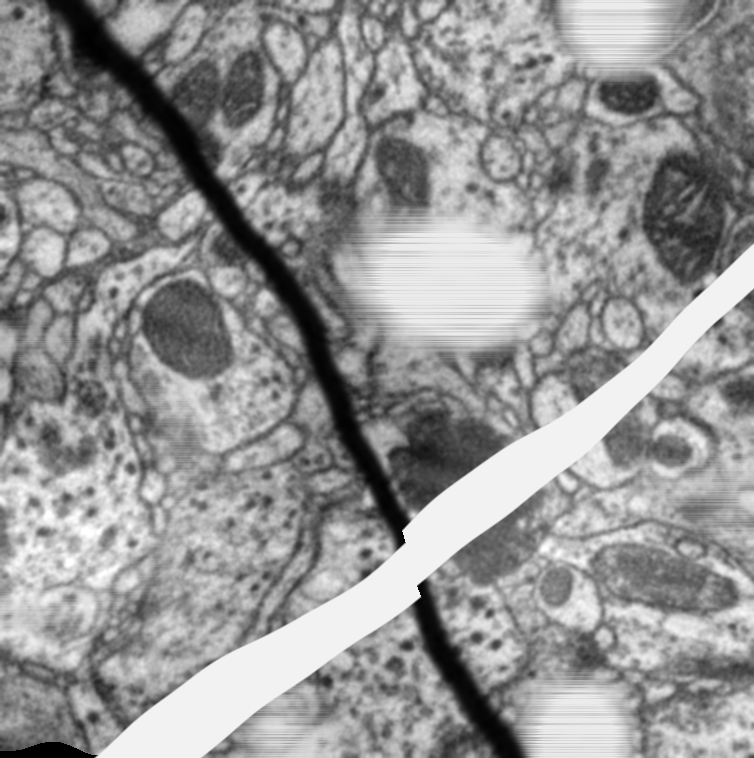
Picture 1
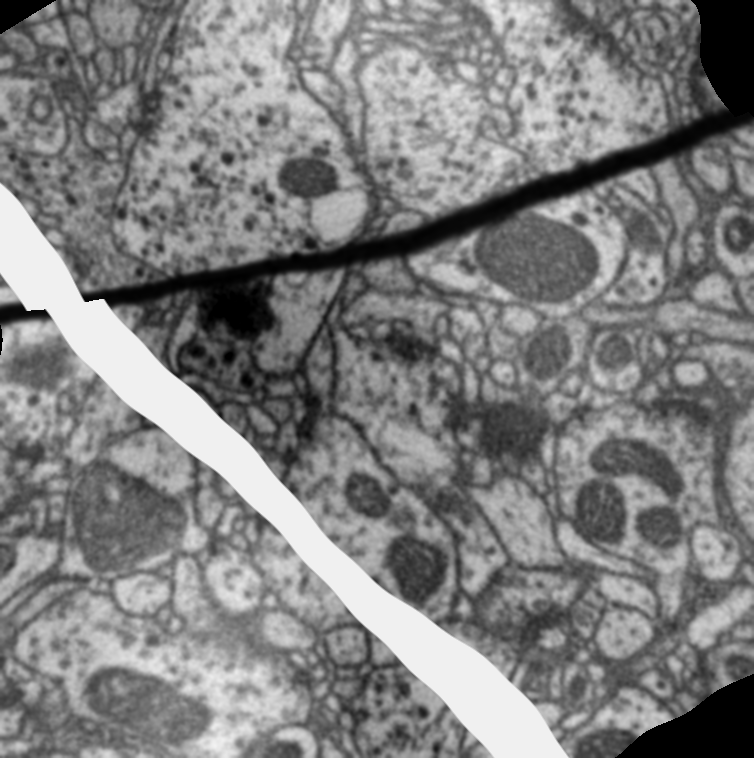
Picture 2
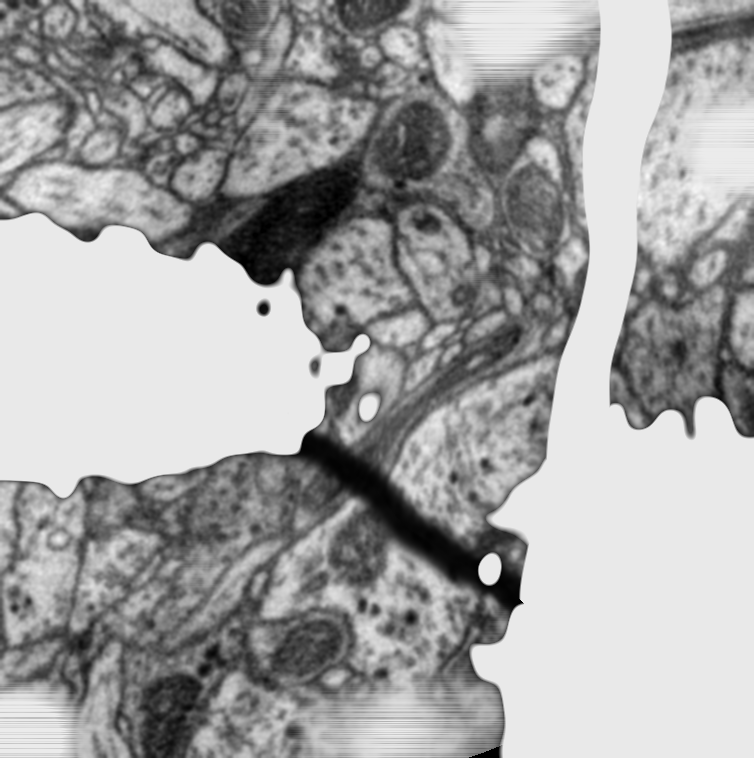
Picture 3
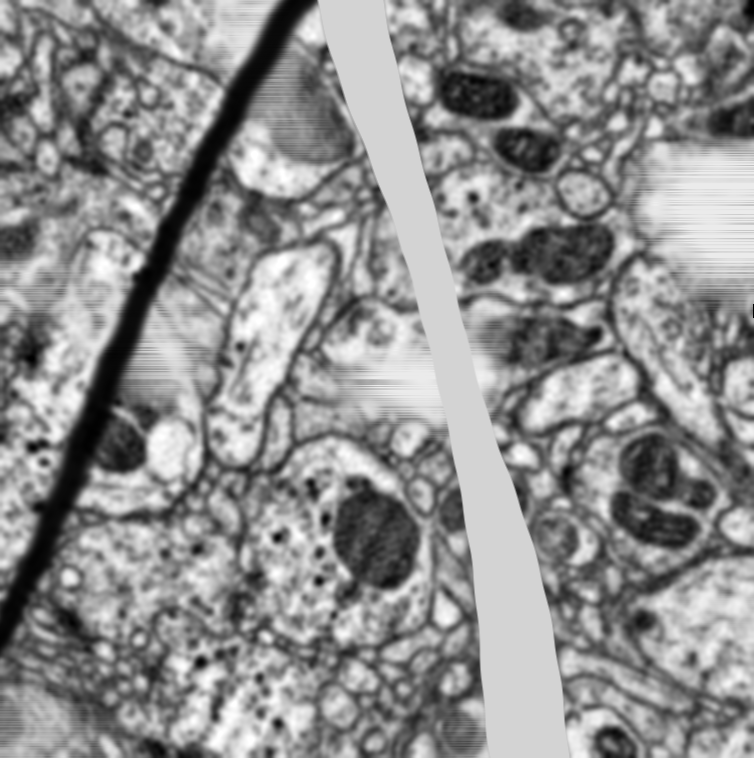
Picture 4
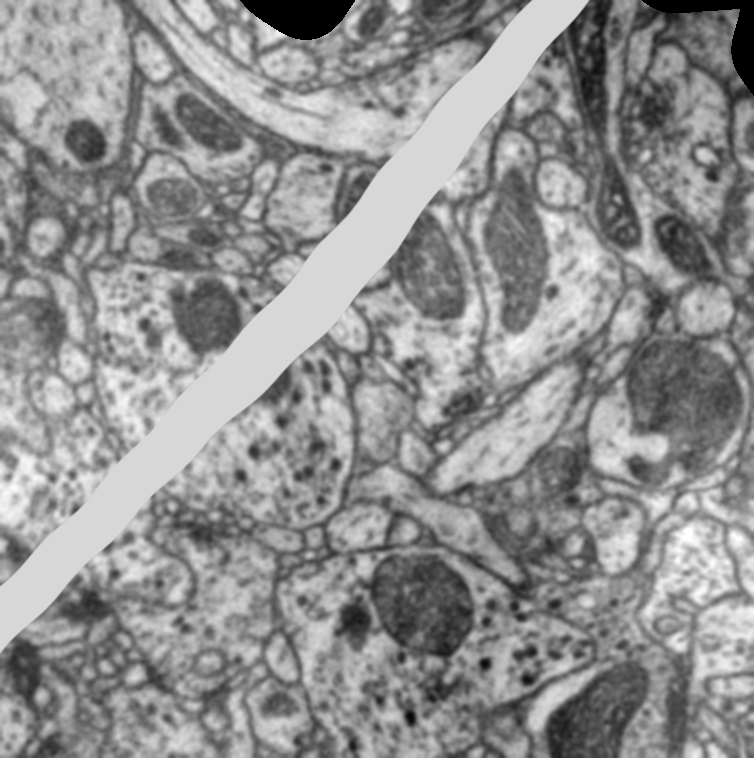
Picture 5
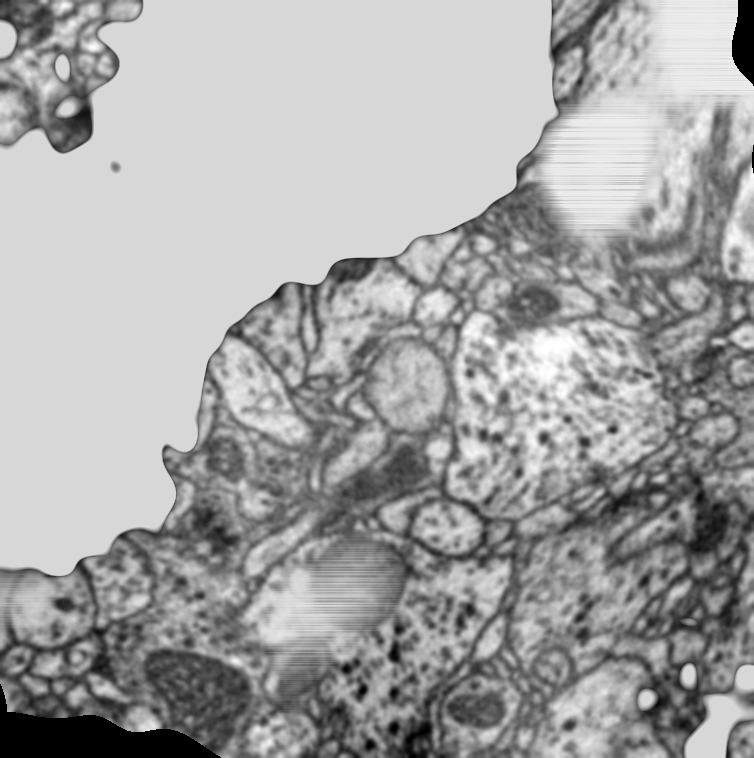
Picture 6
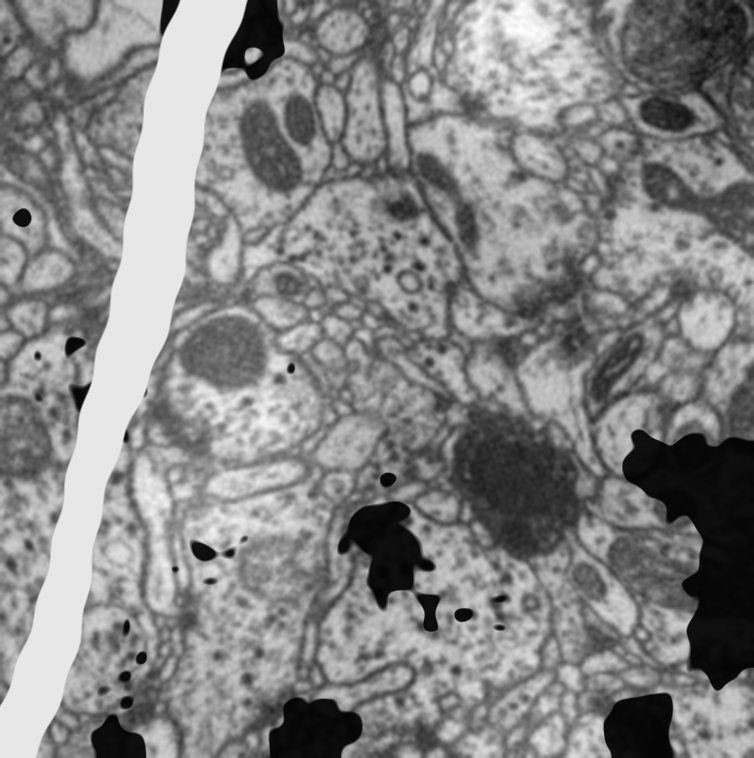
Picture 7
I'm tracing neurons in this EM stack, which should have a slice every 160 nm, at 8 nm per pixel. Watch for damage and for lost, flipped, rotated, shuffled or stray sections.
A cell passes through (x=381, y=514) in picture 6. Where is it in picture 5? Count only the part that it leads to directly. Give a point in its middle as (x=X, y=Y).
(x=405, y=531)

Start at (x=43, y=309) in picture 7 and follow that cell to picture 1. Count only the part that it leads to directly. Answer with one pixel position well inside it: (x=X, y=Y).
(x=63, y=293)

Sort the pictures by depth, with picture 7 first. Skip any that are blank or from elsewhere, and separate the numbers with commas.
7, 1, 2, 4, 5, 6, 3

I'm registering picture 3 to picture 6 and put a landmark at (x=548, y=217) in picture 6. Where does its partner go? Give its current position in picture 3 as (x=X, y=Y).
(x=545, y=220)

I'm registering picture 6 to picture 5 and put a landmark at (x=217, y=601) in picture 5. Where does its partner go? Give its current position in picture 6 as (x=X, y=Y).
(x=568, y=589)

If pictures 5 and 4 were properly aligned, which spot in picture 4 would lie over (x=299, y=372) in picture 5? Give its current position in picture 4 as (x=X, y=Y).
(x=362, y=492)

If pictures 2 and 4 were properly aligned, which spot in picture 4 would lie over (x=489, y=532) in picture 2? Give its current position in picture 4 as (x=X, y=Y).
(x=594, y=346)

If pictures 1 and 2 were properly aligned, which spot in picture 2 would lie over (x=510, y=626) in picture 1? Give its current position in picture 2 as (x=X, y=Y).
(x=165, y=260)

